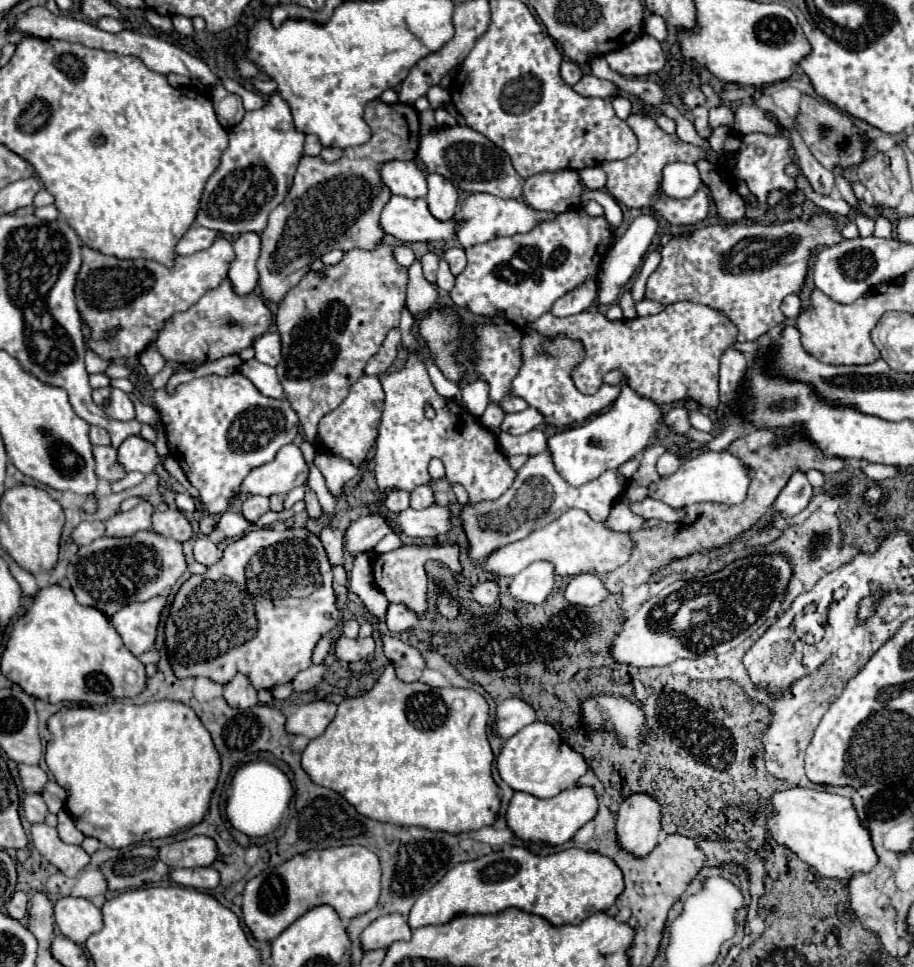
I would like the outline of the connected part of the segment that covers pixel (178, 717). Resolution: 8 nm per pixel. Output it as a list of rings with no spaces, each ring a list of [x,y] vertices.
[[[157,701],[145,705],[107,703],[101,707],[63,707],[49,717],[47,727],[51,733],[47,767],[67,791],[67,811],[87,837],[95,837],[111,849],[121,849],[143,841],[145,835],[155,839],[189,829],[201,823],[209,811],[221,761],[211,735],[189,705]]]

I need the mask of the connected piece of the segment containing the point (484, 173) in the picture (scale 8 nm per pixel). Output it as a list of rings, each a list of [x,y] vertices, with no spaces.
[[[449,127],[437,129],[421,137],[419,157],[427,165],[429,173],[439,173],[453,181],[461,191],[467,193],[491,193],[501,199],[521,199],[523,197],[523,177],[513,169],[507,153],[495,147],[481,133],[471,127]]]

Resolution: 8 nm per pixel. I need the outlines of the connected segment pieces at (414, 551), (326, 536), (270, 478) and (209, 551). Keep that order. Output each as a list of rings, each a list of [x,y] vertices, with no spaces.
[[[445,543],[445,545],[403,545],[395,551],[383,553],[379,557],[375,557],[373,561],[373,577],[375,577],[375,585],[385,593],[385,597],[389,599],[389,603],[405,603],[407,607],[411,607],[415,613],[425,613],[427,611],[427,581],[425,581],[425,561],[429,559],[437,559],[443,561],[447,565],[453,567],[453,573],[459,575],[459,581],[463,581],[461,577],[461,567],[459,567],[459,545],[457,543]]]
[[[325,527],[321,533],[319,533],[319,539],[323,541],[325,545],[325,551],[329,555],[329,563],[331,565],[345,565],[345,557],[343,557],[343,533],[337,531],[337,529],[329,529]]]
[[[285,445],[277,457],[253,469],[241,485],[241,495],[287,495],[291,489],[303,485],[309,477],[309,465],[299,445]]]
[[[199,535],[195,541],[195,547],[193,547],[193,557],[197,563],[215,565],[221,559],[221,551],[207,535]]]

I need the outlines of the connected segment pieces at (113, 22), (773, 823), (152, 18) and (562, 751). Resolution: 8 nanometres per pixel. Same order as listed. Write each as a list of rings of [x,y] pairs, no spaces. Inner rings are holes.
[[[111,17],[99,19],[97,25],[99,25],[103,31],[109,31],[109,33],[121,33],[121,31],[123,31],[123,25],[121,25],[117,19],[111,19]]]
[[[793,787],[775,793],[771,807],[769,829],[775,841],[797,853],[819,875],[849,881],[859,873],[871,871],[879,863],[879,855],[875,853],[871,841],[871,831],[859,821],[851,799],[823,789]]]
[[[145,9],[145,19],[151,23],[151,27],[155,27],[155,29],[159,29],[159,31],[163,31],[163,33],[173,33],[173,31],[175,31],[171,17],[159,15],[159,13],[155,13],[153,9]]]
[[[533,721],[531,725],[523,727],[519,733],[509,737],[497,757],[497,769],[505,783],[509,783],[515,791],[525,791],[541,799],[549,799],[559,795],[565,789],[577,785],[577,779],[585,775],[587,761],[575,749],[571,749],[561,737],[555,725],[545,721]]]

